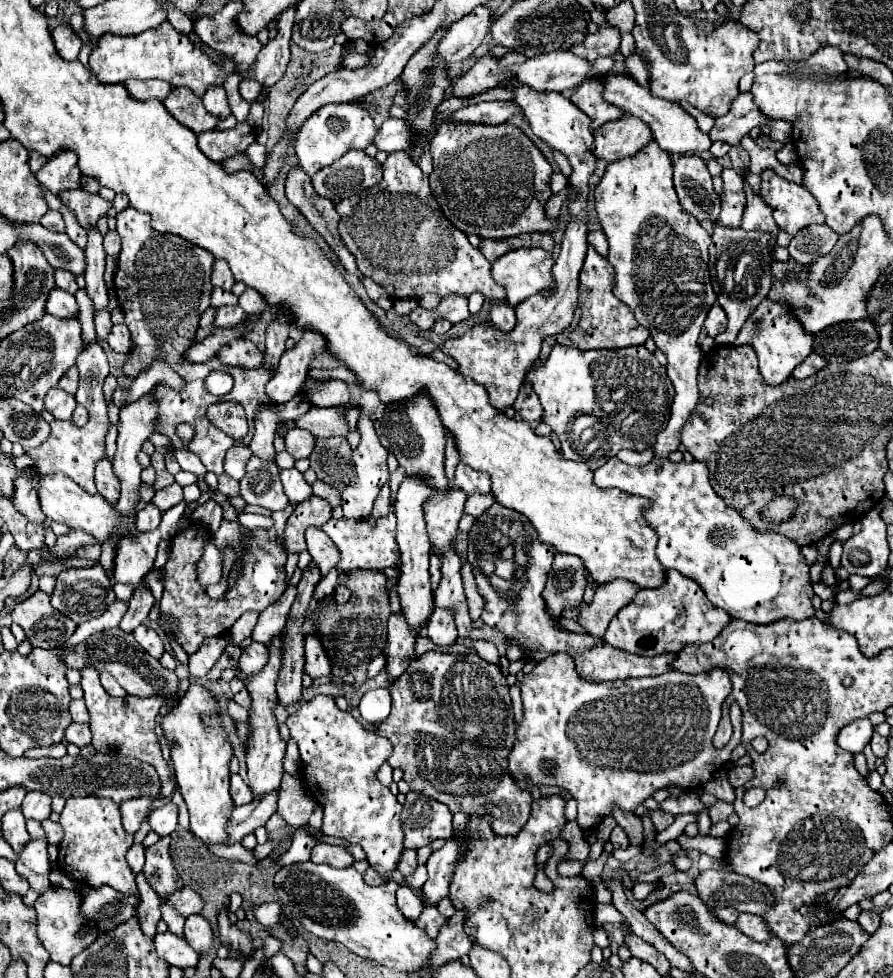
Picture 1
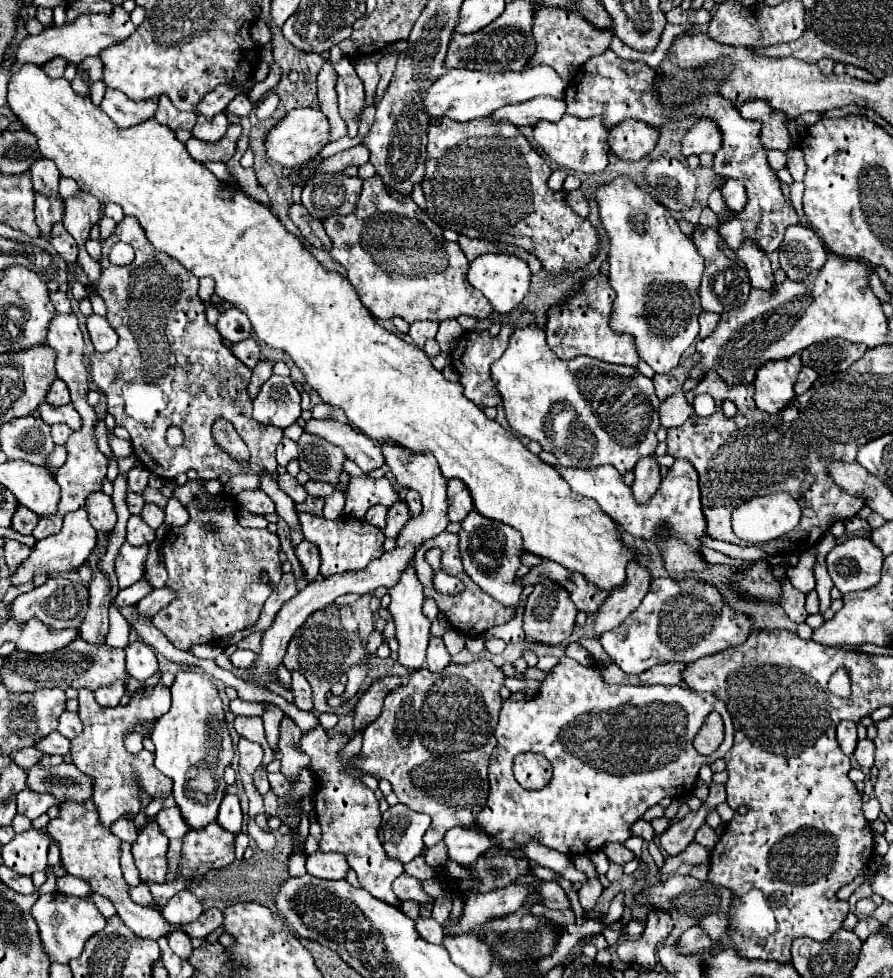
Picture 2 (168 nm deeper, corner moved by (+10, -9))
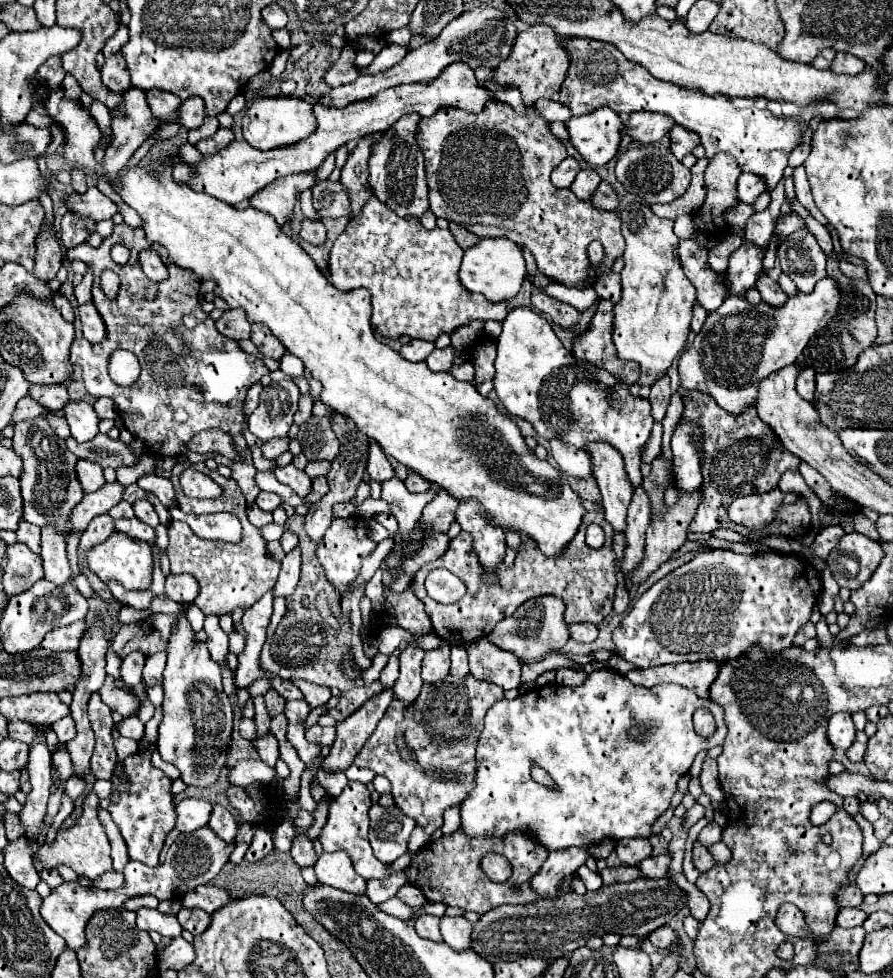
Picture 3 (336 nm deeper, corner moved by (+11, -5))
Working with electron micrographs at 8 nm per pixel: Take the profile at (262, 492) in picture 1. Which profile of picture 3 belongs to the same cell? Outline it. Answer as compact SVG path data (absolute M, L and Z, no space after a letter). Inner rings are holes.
M261 491L255 503L257 503L263 511L273 511L275 507L281 505L281 497L275 495L275 493L265 493L265 491Z

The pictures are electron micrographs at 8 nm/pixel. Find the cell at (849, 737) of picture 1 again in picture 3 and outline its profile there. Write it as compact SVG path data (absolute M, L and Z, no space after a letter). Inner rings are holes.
M835 713L827 725L827 739L833 747L849 749L855 741L855 727L849 713Z

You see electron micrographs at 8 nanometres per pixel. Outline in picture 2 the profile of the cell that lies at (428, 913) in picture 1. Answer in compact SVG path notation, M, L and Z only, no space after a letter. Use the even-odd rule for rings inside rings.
M432 917L430 919L416 919L416 931L418 935L428 941L428 943L436 943L436 945L442 945L442 939L444 939L444 931L442 931L442 925L438 921L434 921Z

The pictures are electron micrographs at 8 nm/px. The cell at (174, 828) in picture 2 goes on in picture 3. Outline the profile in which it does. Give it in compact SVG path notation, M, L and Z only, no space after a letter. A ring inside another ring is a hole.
M183 799L181 803L177 803L177 829L191 833L207 825L211 809L211 803L205 799Z

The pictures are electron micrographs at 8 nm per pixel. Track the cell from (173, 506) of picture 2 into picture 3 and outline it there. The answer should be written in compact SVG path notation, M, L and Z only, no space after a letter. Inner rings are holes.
M179 507L169 509L173 521L185 521L193 533L201 539L237 543L241 539L241 523L231 513L215 513L215 515L187 515Z

